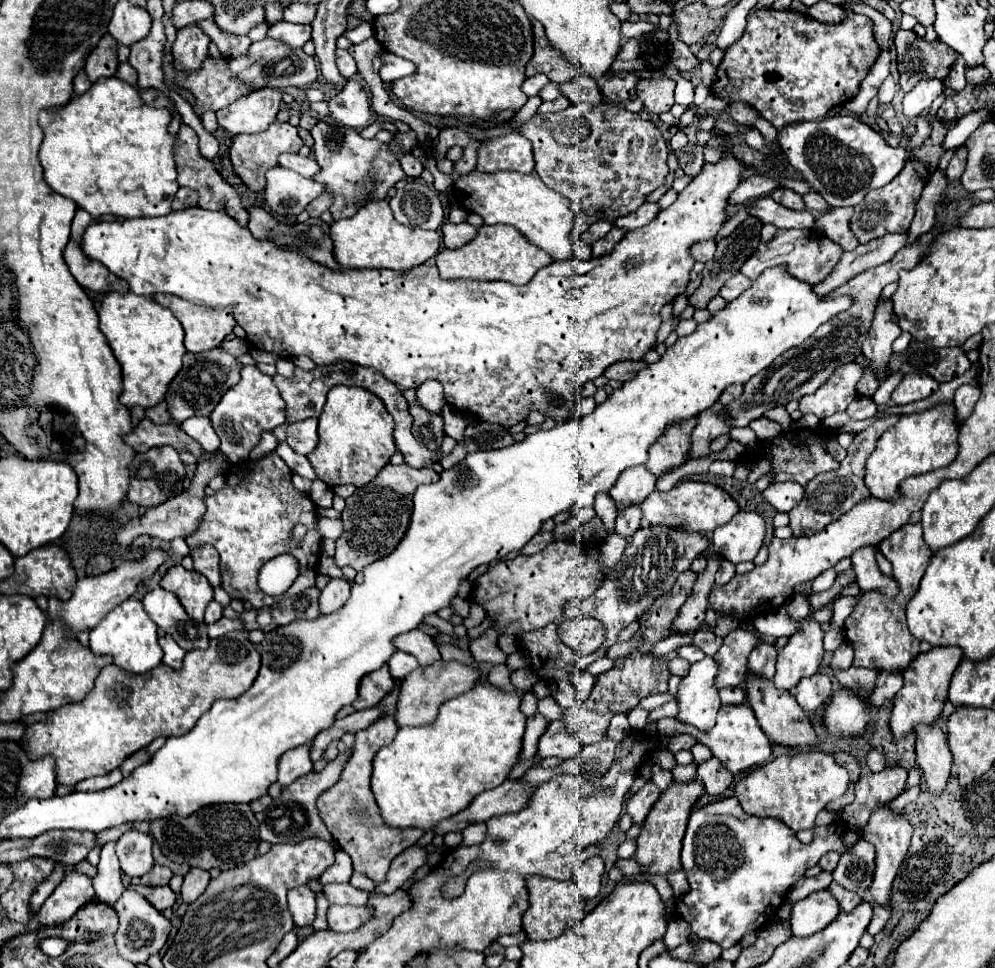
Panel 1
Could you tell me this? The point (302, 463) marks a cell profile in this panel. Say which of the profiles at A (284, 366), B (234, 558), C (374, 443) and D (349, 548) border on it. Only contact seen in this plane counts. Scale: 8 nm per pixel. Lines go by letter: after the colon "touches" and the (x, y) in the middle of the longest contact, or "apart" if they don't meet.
A: apart
B: touches (283, 460)
C: touches (312, 467)
D: apart

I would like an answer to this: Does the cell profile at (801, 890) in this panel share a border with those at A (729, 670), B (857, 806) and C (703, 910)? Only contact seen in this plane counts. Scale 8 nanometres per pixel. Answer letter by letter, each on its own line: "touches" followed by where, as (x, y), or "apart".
A: apart
B: apart
C: touches (792, 885)

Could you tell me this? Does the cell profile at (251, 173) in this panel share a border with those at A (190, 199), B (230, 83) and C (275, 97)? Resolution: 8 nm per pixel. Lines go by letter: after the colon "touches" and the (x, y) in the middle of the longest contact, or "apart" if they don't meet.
A: apart
B: apart
C: touches (257, 131)

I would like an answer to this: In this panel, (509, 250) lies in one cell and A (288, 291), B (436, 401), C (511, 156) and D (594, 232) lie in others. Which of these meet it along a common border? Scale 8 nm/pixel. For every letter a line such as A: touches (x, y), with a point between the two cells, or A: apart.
A: touches (488, 280)
B: apart
C: apart
D: apart

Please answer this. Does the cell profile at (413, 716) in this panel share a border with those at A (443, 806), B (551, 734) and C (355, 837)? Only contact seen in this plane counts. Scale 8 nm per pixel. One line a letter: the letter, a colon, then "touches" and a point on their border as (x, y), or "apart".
A: touches (439, 707)
B: apart
C: touches (396, 706)

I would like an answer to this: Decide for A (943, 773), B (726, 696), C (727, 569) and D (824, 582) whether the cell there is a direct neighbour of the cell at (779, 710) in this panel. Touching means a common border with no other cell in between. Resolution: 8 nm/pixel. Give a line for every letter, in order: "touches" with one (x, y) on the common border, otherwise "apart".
A: apart
B: touches (745, 693)
C: apart
D: apart

